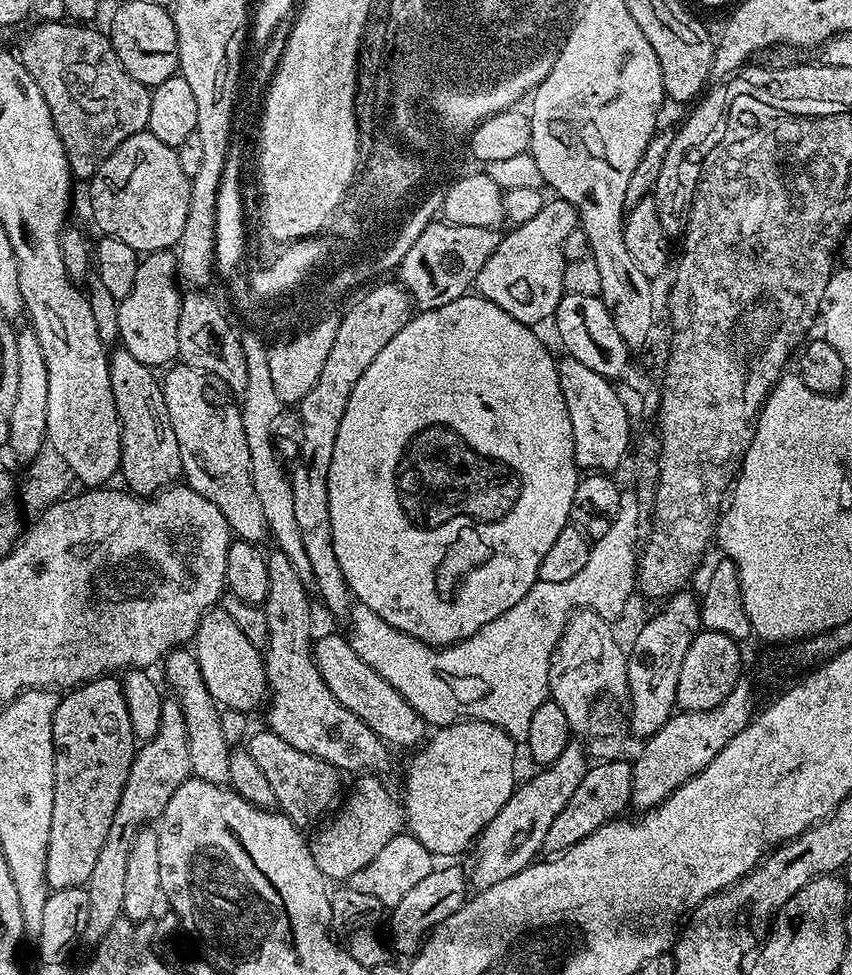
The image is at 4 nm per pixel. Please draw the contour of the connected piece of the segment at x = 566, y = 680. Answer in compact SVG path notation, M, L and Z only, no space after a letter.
M577 608L569 616L562 638L550 658L548 671L548 695L566 714L566 722L570 722L573 737L583 744L589 757L600 762L607 762L623 757L624 743L630 737L630 717L632 715L632 699L630 698L630 682L628 681L628 657L625 649L620 649L616 636L612 633L613 625L604 620L593 608Z

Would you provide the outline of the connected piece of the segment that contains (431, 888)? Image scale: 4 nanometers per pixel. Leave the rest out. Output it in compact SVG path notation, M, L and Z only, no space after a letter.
M433 867L432 872L426 874L426 878L422 878L422 882L415 884L402 898L402 902L398 902L390 910L390 920L392 916L391 951L397 957L411 958L415 956L420 951L422 937L431 933L432 929L442 922L446 922L446 918L450 918L450 914L458 911L465 900L469 899L469 896L470 880L465 869L463 872L460 868Z

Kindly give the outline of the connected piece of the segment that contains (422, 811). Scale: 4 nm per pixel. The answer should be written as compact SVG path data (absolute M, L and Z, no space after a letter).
M461 718L433 732L419 750L411 753L412 761L404 772L407 831L421 838L436 836L437 857L456 856L473 847L485 826L516 791L513 767L518 763L518 744L498 726L475 718Z

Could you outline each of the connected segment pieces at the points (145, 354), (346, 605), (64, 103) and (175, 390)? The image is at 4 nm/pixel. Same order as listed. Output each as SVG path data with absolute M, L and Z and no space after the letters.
M168 250L150 252L140 261L134 286L130 286L130 292L118 304L119 343L130 350L138 362L153 370L159 369L159 364L171 365L178 357L178 314L182 295L179 286L175 255Z
M376 282L371 285L373 286L372 289L370 287L363 293L363 296L360 301L354 301L352 302L352 305L348 309L348 311L345 311L343 315L340 316L338 320L338 326L337 326L337 334L334 337L334 344L332 345L330 349L330 354L327 355L326 362L323 363L323 369L322 374L318 377L318 382L315 383L314 388L310 390L308 394L306 394L305 397L303 397L300 402L298 403L298 410L300 410L300 434L298 433L298 441L299 441L299 455L295 457L294 464L296 464L296 469L291 469L290 472L290 479L292 481L292 489L294 490L294 519L298 521L298 531L302 533L302 546L306 549L306 558L310 558L310 570L312 571L312 579L311 583L313 585L316 584L316 588L318 591L320 591L320 600L322 603L325 604L326 607L329 608L330 611L333 612L336 616L344 616L347 617L349 615L350 609L353 607L354 604L354 597L351 592L351 590L348 589L348 583L346 582L346 578L342 574L342 566L338 566L338 554L334 554L334 526L330 526L330 494L328 493L328 475L330 474L330 462L334 458L334 442L338 439L338 426L342 426L342 414L346 414L346 402L350 402L350 394L354 394L354 386L358 386L358 378L362 378L362 374L366 374L366 366L370 366L370 362L374 362L374 358L378 358L378 354L382 351L382 346L386 346L386 342L390 342L390 338L394 338L394 334L398 334L398 330L402 330L402 326L406 326L406 322L410 319L412 319L414 315L414 308L412 303L412 297L408 295L407 292L404 291L403 287L399 283L393 282L393 284L378 284L382 282Z
M40 22L37 25L37 28L29 30L28 37L21 42L20 48L18 47L20 61L24 63L26 70L34 78L34 82L38 82L38 90L42 90L42 98L46 98L46 106L50 106L50 118L54 118L54 130L58 130L58 138L66 150L66 158L73 177L77 181L91 181L92 175L98 170L98 166L102 166L104 159L114 150L118 150L118 146L122 146L122 142L126 142L126 138L130 138L134 134L147 129L152 93L142 82L138 82L134 78L130 78L130 74L126 74L122 62L118 62L118 54L114 54L114 46L101 29L99 32L98 29L92 28L96 26L85 26L80 22Z
M176 362L168 368L171 375L162 376L167 389L166 410L170 410L170 426L178 438L178 454L182 454L182 476L189 488L202 498L214 502L222 510L233 537L251 544L269 539L268 519L254 490L254 474L250 470L250 446L246 446L246 430L242 426L239 407L206 394L196 368Z

